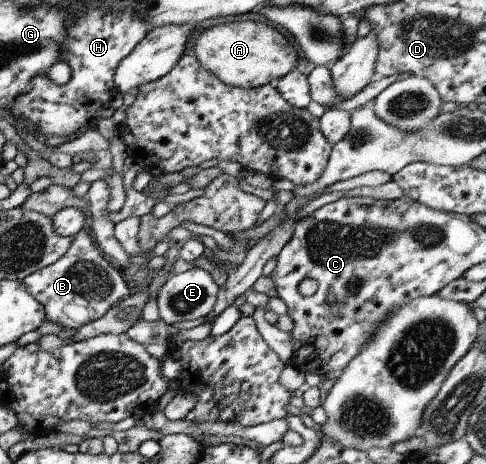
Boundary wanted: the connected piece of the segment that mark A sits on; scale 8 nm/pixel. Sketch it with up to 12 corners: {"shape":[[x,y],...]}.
{"shape":[[260,21],[202,31],[195,58],[223,84],[257,88],[296,67]]}

